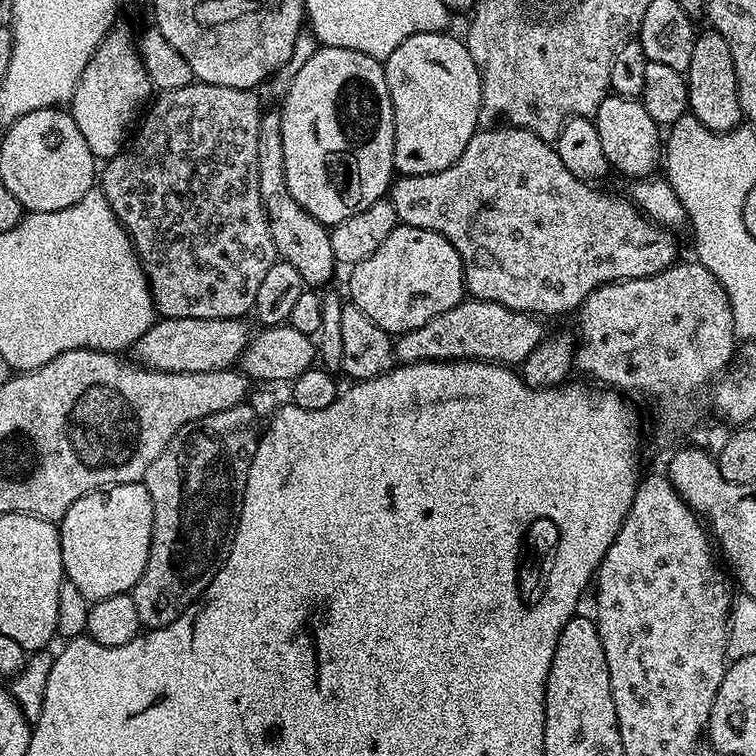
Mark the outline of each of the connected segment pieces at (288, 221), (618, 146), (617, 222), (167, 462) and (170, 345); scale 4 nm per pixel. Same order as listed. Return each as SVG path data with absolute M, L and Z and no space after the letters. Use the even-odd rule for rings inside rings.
M273 110L273 112L265 111L260 118L260 129L258 130L258 190L264 203L264 212L268 215L268 225L270 226L270 234L274 238L277 257L285 260L290 266L294 266L294 270L298 270L298 274L302 274L305 285L320 286L316 284L326 283L331 278L332 271L337 271L338 268L334 258L334 250L330 250L330 231L322 222L318 222L318 218L314 218L309 212L302 210L302 206L298 206L298 202L294 202L294 198L286 186L286 158L282 154L280 113L276 110Z
M610 94L598 106L594 123L609 165L624 176L648 178L662 160L662 128L650 118L639 99Z
M488 126L473 134L462 158L458 158L454 166L446 166L446 170L438 170L438 174L400 176L390 189L390 199L399 223L418 226L422 230L434 230L442 234L442 238L446 238L446 242L450 242L454 250L458 250L464 267L464 286L471 299L498 302L510 310L527 312L529 316L545 318L544 316L564 316L567 312L575 313L580 303L604 284L653 276L677 263L676 240L672 237L675 235L669 229L662 228L653 220L649 220L632 203L631 199L624 197L623 200L620 196L607 196L606 193L599 192L596 188L599 187L570 174L570 170L566 170L566 166L562 163L562 158L558 158L555 147L549 141L538 138L530 130L511 126Z
M248 402L192 420L180 427L166 450L162 450L162 454L154 458L150 470L146 470L142 483L152 503L152 541L146 570L142 570L142 578L138 578L130 593L145 629L170 626L174 618L178 618L203 594L214 574L218 574L226 562L238 526L246 474L262 435L261 425L256 424L259 424L258 417Z
M160 318L150 325L134 346L135 363L163 372L221 372L243 357L250 331L243 319Z

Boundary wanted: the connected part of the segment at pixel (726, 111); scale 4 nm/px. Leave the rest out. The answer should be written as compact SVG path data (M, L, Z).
M708 26L705 32L701 31L694 42L694 51L690 54L690 66L686 73L688 82L688 112L715 132L729 132L732 128L741 127L745 119L744 111L740 105L740 95L738 94L738 78L734 74L734 58L730 55L730 45L722 34L718 34L716 29Z

